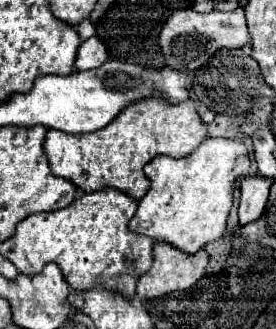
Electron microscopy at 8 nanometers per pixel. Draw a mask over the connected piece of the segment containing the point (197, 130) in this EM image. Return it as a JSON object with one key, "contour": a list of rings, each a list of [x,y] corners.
{"contour":[[[157,92],[131,102],[109,126],[105,126],[105,130],[97,130],[93,134],[61,134],[61,130],[49,130],[45,138],[45,154],[49,158],[51,172],[71,180],[83,192],[113,186],[139,200],[149,188],[149,178],[143,172],[143,166],[149,160],[159,154],[173,158],[187,156],[205,138],[207,128],[197,112],[195,98],[171,104],[161,92]]]}

